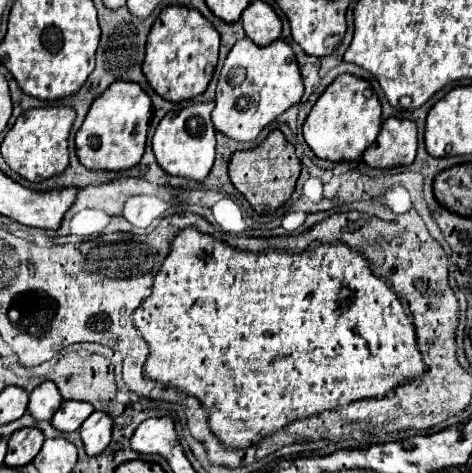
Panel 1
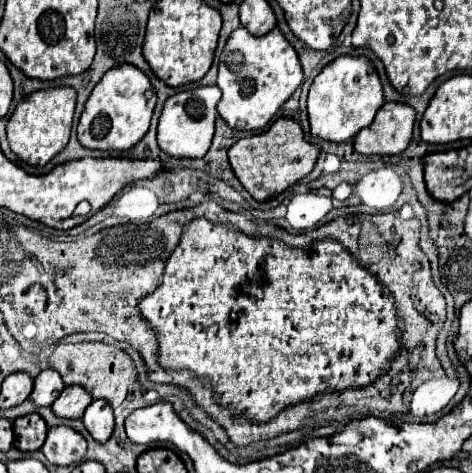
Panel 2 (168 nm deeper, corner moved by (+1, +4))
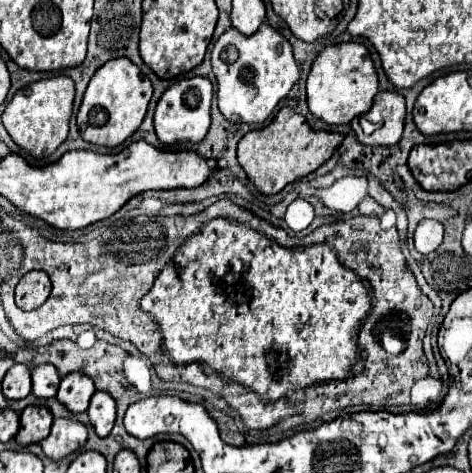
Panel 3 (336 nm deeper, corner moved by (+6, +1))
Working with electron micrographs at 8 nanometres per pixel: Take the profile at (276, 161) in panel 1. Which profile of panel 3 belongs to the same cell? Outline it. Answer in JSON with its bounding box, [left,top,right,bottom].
[238,107,344,195]

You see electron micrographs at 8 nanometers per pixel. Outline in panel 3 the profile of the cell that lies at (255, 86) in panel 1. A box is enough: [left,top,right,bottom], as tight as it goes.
[212,23,300,123]

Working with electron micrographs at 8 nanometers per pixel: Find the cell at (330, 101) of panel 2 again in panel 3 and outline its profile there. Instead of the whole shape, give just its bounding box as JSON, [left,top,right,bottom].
[306,41,378,125]

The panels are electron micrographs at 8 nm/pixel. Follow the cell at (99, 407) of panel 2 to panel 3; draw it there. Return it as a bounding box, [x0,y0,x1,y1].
[88,391,116,437]

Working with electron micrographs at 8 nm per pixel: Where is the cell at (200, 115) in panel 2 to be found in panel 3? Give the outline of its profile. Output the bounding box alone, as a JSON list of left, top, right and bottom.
[154,77,214,145]

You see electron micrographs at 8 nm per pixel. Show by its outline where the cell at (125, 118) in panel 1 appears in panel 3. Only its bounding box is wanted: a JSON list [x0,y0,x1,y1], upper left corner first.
[78,57,152,147]

